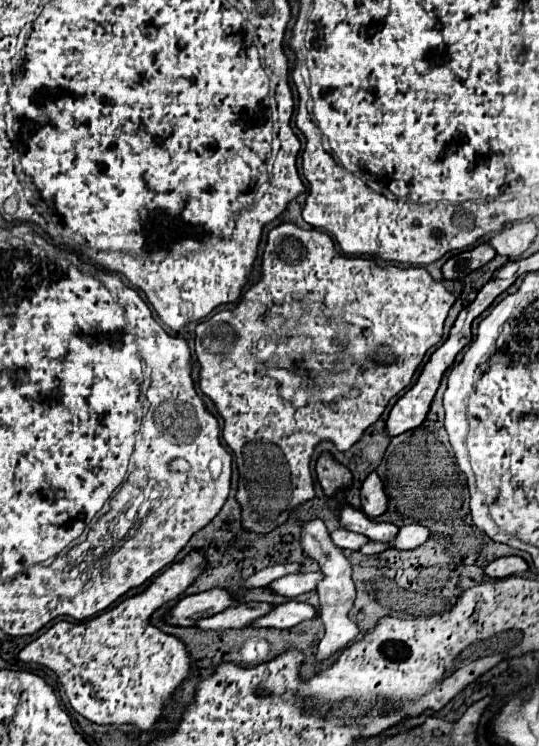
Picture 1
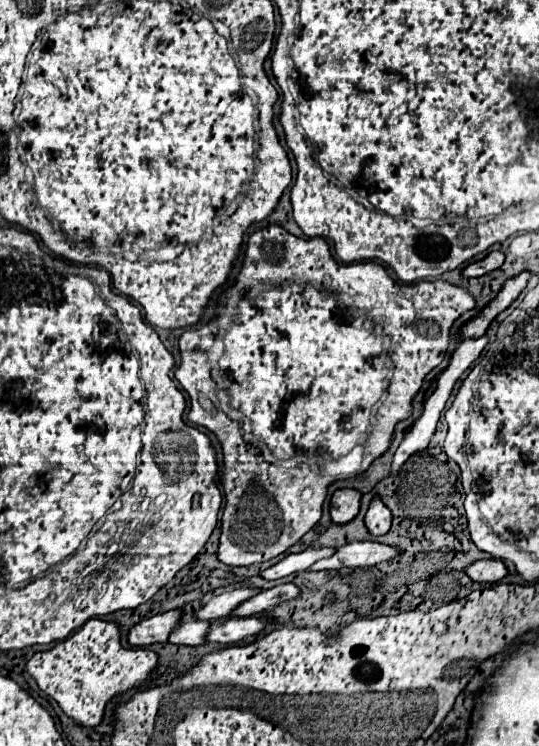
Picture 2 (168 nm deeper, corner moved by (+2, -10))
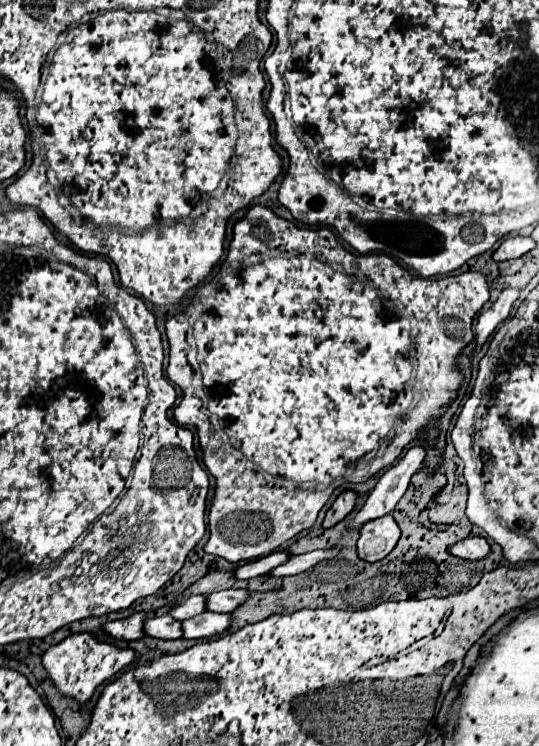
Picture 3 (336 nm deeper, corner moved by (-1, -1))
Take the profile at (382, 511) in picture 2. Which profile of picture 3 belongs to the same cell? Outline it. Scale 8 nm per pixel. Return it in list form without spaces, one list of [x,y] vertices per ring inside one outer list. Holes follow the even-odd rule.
[[[390,515],[374,519],[360,529],[360,537],[356,543],[358,557],[366,563],[376,563],[384,559],[400,539],[400,529]]]

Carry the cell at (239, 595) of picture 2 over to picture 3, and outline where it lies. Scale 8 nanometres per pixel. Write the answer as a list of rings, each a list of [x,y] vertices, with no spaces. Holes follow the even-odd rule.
[[[192,595],[188,597],[186,601],[182,601],[180,605],[176,605],[168,615],[174,617],[176,621],[184,621],[184,619],[190,619],[190,617],[196,617],[200,613],[206,611],[206,603],[204,603],[204,595]]]

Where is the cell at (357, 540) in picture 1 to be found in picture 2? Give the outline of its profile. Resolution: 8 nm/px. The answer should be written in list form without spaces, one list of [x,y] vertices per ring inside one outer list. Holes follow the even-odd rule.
[[[307,548],[307,550],[303,550],[303,552],[289,554],[289,556],[285,556],[281,562],[277,562],[277,564],[273,564],[271,568],[263,570],[261,576],[267,578],[267,580],[277,580],[277,578],[289,576],[289,574],[295,574],[295,572],[309,570],[317,560],[331,556],[335,550],[337,550],[337,548]]]

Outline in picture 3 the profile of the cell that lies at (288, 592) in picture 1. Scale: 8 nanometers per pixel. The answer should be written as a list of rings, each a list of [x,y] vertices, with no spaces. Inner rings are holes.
[[[228,589],[228,591],[218,591],[218,593],[208,593],[206,595],[206,611],[216,611],[216,613],[232,613],[240,601],[244,601],[248,591],[244,589]]]

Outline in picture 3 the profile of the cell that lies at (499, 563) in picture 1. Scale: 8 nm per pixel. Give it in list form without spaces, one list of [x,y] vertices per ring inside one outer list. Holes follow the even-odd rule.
[[[466,537],[454,545],[448,547],[448,551],[454,555],[454,557],[460,557],[460,559],[470,559],[470,561],[476,561],[476,559],[482,559],[488,555],[490,547],[486,543],[484,537]]]

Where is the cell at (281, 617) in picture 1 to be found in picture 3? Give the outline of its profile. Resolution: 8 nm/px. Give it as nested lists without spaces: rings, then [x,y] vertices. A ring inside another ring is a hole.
[[[202,613],[198,617],[192,617],[190,621],[182,621],[182,637],[184,639],[202,639],[212,637],[216,633],[226,631],[230,625],[232,615],[230,613]]]

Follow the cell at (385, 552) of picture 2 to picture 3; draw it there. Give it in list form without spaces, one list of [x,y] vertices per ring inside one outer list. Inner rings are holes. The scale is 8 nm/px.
[[[320,549],[320,551],[310,551],[310,553],[304,553],[304,555],[294,555],[294,557],[290,557],[286,563],[274,567],[268,575],[272,575],[272,577],[298,575],[298,573],[314,567],[318,561],[334,557],[336,553],[338,553],[338,549]]]

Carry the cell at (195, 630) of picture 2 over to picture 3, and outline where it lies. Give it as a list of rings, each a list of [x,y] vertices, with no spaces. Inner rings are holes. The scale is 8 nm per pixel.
[[[170,615],[146,617],[144,635],[154,639],[178,639],[182,637],[182,623],[174,621]]]

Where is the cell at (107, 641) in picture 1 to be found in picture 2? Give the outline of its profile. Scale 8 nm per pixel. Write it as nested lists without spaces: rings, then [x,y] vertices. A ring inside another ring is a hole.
[[[89,620],[81,630],[57,642],[51,650],[35,652],[27,662],[27,672],[35,678],[39,688],[47,692],[61,710],[79,726],[95,728],[101,724],[105,706],[111,698],[131,692],[153,680],[159,654],[149,648],[123,648],[121,624],[105,620]]]

